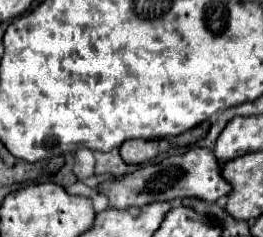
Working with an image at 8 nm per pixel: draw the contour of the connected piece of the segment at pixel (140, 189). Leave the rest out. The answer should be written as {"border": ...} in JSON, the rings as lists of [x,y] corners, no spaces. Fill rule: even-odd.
{"border":[[[195,147],[183,155],[165,157],[159,163],[151,163],[143,169],[137,169],[135,173],[127,175],[123,181],[103,183],[99,191],[109,197],[109,207],[115,209],[143,207],[153,201],[173,201],[177,197],[191,197],[191,195],[207,201],[217,201],[229,195],[229,183],[221,179],[221,167],[225,167],[225,163],[217,163],[217,157],[213,155],[211,149]]]}

